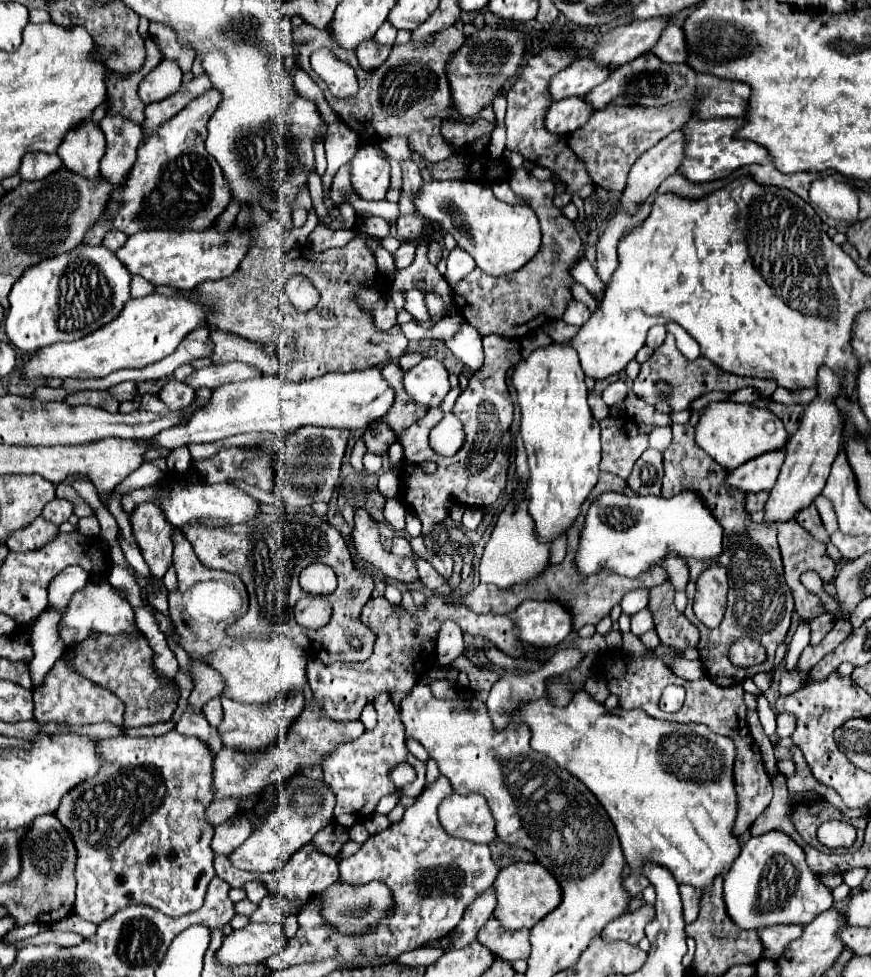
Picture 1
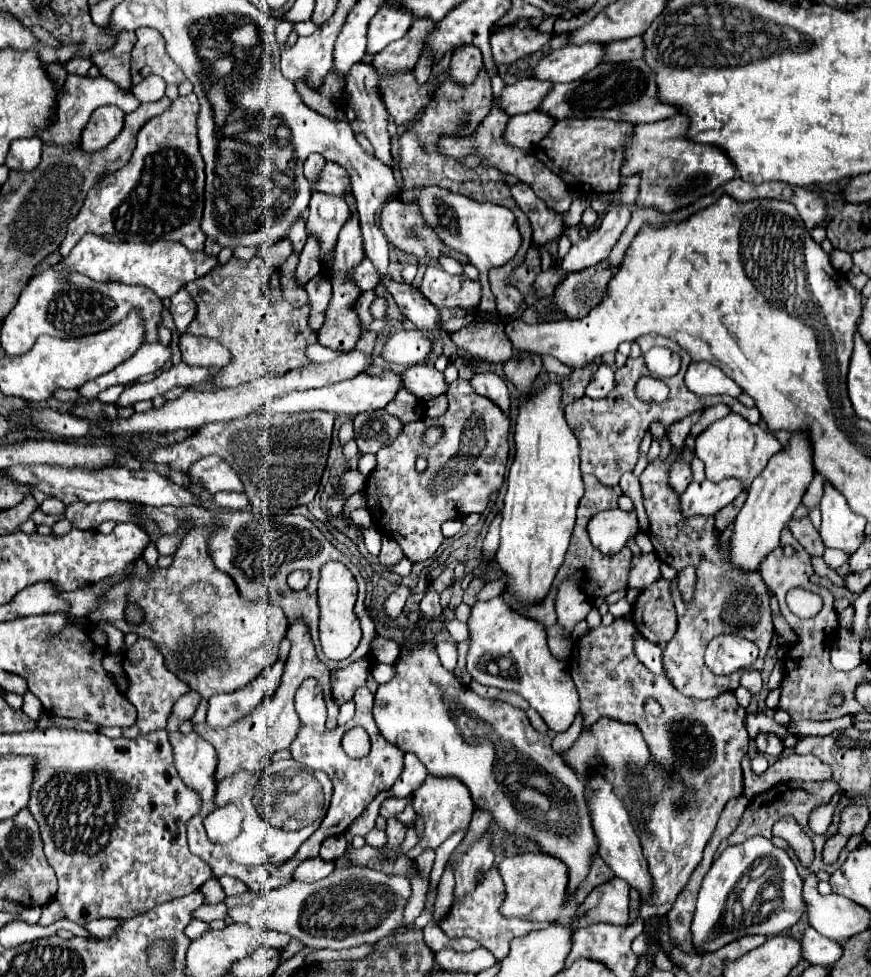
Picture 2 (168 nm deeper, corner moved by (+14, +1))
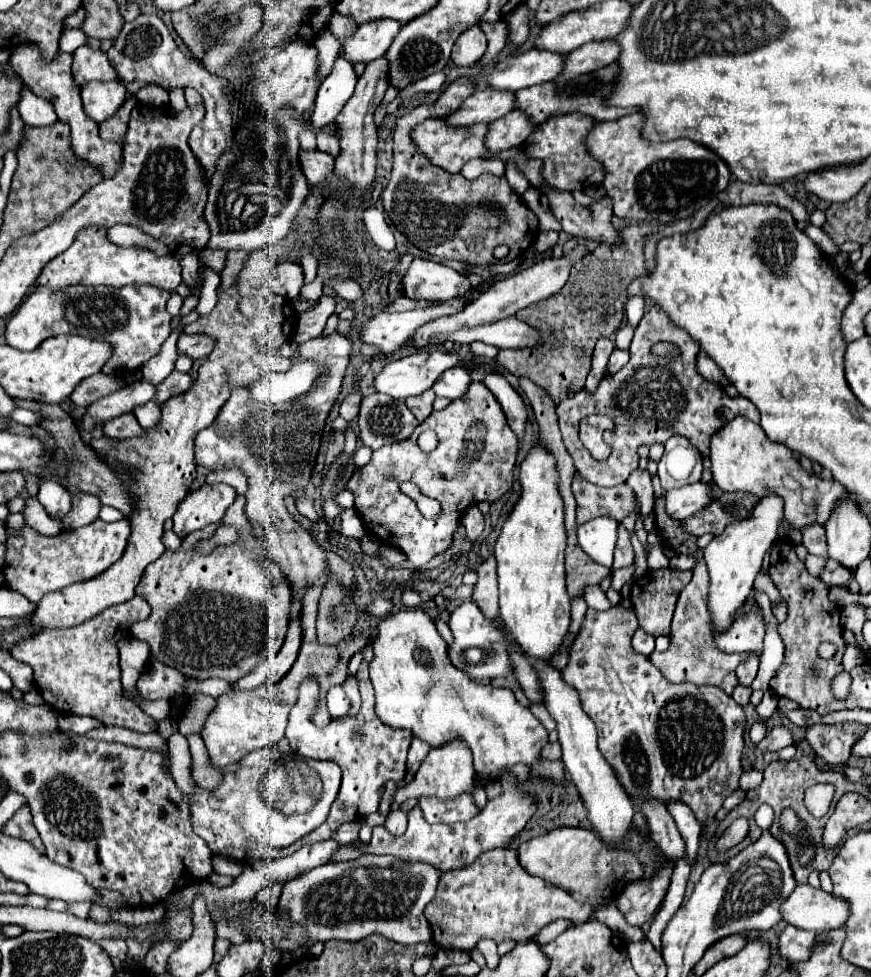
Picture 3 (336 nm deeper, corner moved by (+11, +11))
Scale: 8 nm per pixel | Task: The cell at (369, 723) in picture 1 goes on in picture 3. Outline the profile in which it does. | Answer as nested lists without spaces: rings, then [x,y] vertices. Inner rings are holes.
[[[331,686],[327,692],[327,710],[333,718],[341,718],[343,714],[347,714],[347,696],[343,692],[341,686]]]

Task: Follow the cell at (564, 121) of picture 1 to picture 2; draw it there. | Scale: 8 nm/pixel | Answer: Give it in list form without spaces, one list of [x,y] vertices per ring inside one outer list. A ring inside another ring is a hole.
[[[532,110],[528,114],[516,114],[510,118],[506,126],[506,140],[518,148],[532,150],[544,140],[544,136],[550,132],[550,128],[556,124],[556,120],[540,110]]]

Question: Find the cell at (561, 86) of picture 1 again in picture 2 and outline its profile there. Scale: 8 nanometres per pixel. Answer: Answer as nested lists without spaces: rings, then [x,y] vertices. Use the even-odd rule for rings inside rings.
[[[534,76],[522,78],[516,84],[504,88],[500,104],[510,116],[530,112],[534,108],[540,108],[542,100],[548,96],[552,86],[554,84],[550,80],[540,80]]]

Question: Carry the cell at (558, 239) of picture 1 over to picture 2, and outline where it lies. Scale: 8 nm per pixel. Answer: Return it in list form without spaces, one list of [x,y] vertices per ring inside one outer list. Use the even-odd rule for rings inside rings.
[[[428,266],[420,284],[420,292],[424,292],[424,296],[436,308],[464,308],[472,312],[480,306],[482,300],[480,280],[452,276],[440,266]]]

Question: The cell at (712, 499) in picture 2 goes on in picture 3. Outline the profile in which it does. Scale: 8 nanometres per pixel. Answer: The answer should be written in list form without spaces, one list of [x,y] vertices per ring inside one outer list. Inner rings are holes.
[[[695,482],[691,486],[667,490],[665,492],[665,512],[671,514],[673,520],[685,520],[691,514],[697,514],[711,500],[713,500],[711,498],[711,486],[703,484],[703,482]]]

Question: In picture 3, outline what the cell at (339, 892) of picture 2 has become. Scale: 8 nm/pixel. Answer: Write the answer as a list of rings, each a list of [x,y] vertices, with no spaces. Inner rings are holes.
[[[363,856],[355,862],[323,864],[285,882],[279,906],[291,910],[299,922],[307,922],[307,934],[315,934],[319,942],[381,934],[399,944],[419,944],[431,940],[423,908],[435,896],[437,882],[439,870],[431,864],[401,862],[391,856]]]

